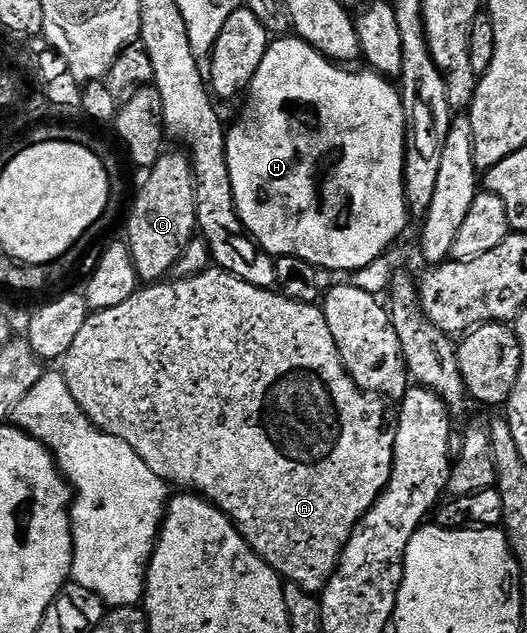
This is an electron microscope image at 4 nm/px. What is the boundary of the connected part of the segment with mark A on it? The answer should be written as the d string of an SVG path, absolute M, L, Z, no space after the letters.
M209 266L203 272L195 274L195 276L186 276L182 279L174 278L169 282L154 282L149 286L139 287L138 291L132 294L132 298L128 298L128 302L120 302L120 306L112 306L108 310L100 310L99 312L91 311L90 316L84 322L84 327L80 330L80 335L76 337L76 342L72 342L72 350L68 350L68 354L61 361L60 371L68 382L68 390L72 394L72 398L76 398L80 410L84 410L84 414L101 432L107 432L124 442L128 442L128 446L132 446L132 450L136 450L136 454L140 454L140 458L144 458L144 462L148 462L148 470L152 470L152 474L156 474L160 479L165 480L167 485L173 486L175 489L178 487L178 490L189 490L191 493L205 496L210 503L217 506L238 527L238 533L246 539L248 546L271 570L277 572L283 581L289 582L295 588L301 588L304 592L318 594L326 587L326 584L332 578L334 569L338 566L338 557L341 556L343 548L350 540L351 534L354 533L354 527L361 522L362 515L382 497L382 492L390 481L392 466L394 465L394 447L396 446L397 432L392 408L390 412L389 406L386 405L389 403L383 397L363 392L361 388L356 386L356 382L352 377L346 373L346 367L342 364L338 347L332 338L332 330L324 318L321 307L318 304L301 304L299 300L290 300L269 288L257 288L248 282L244 282L239 276L233 276L231 272L225 272L223 268Z

